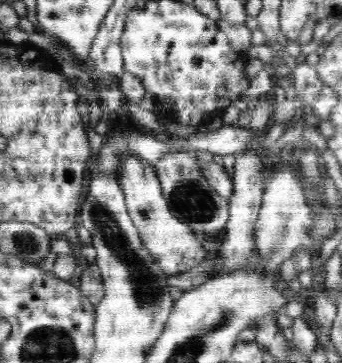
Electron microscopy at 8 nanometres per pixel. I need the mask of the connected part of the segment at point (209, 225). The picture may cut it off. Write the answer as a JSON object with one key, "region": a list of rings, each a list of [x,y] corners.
{"region":[[[169,152],[155,166],[161,181],[161,190],[168,204],[170,214],[189,226],[195,234],[214,236],[226,228],[229,221],[229,199],[211,188],[203,173],[199,171],[198,158],[187,152]]]}

